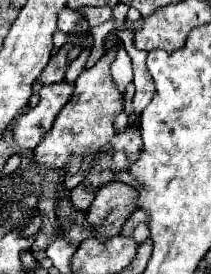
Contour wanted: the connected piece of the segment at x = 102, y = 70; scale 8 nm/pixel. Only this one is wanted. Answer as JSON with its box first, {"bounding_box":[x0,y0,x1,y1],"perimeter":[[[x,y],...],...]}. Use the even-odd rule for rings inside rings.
{"bounding_box":[30,48,122,192],"perimeter":[[[116,48],[108,50],[96,66],[84,70],[76,78],[74,94],[70,102],[62,108],[58,118],[54,120],[54,126],[44,136],[44,140],[32,150],[30,160],[36,166],[44,166],[48,172],[54,172],[62,178],[62,188],[70,192],[76,188],[82,178],[84,170],[88,170],[94,154],[116,134],[114,132],[114,118],[122,110],[122,94],[118,92],[112,76],[110,76],[110,64],[116,56]]]}

